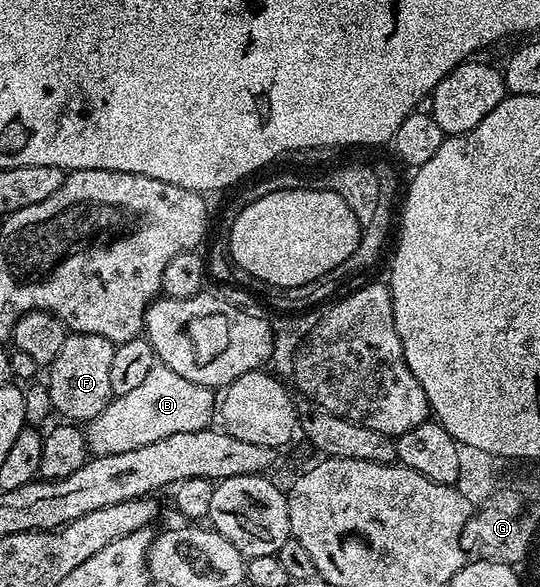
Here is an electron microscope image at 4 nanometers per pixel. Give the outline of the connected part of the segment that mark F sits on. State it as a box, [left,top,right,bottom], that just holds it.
[47,331,116,421]

